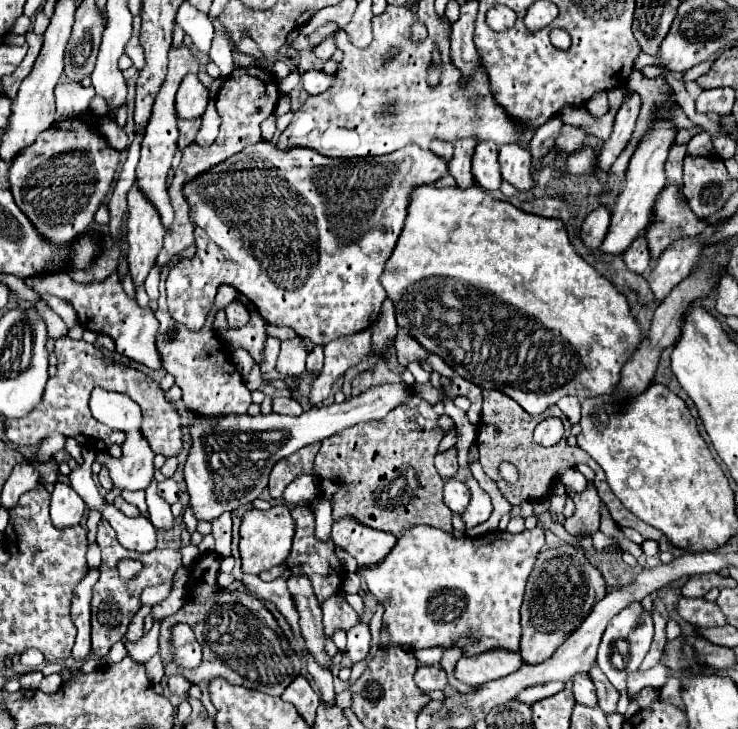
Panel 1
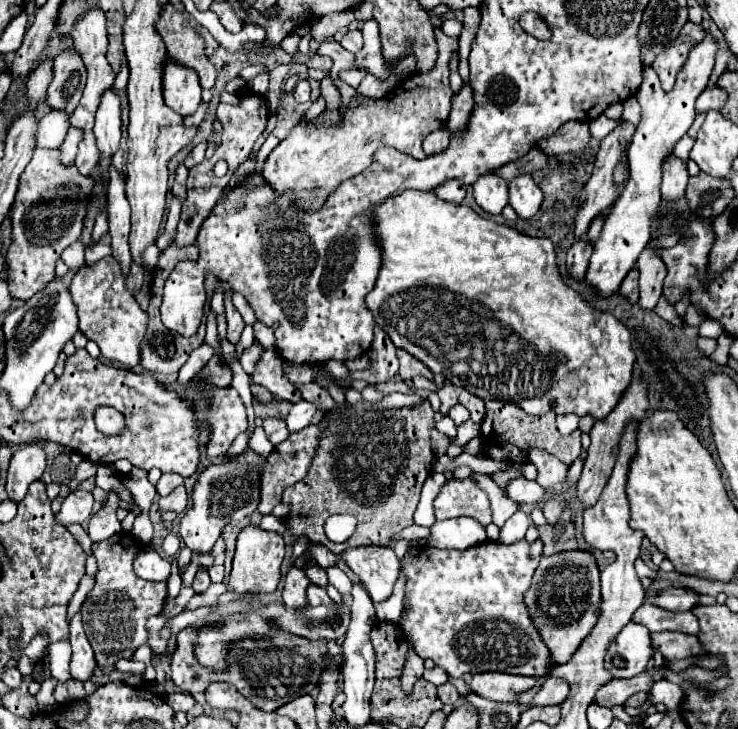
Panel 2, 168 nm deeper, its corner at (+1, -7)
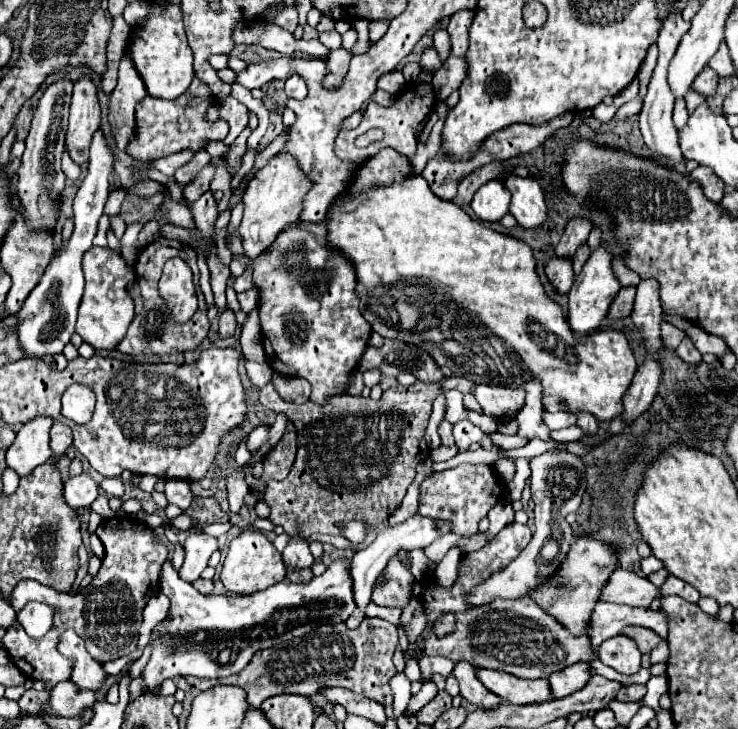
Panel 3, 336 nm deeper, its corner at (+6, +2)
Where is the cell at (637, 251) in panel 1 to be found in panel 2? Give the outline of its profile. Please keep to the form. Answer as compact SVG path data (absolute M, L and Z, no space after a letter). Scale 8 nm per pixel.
M632 269L626 275L626 279L624 279L622 287L620 287L620 295L624 299L628 299L630 303L638 303L638 269Z

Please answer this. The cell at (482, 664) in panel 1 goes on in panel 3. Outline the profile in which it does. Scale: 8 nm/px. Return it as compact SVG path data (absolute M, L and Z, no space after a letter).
M477 668L475 672L487 690L495 692L503 700L509 700L511 704L533 704L539 700L551 700L547 680L523 680L507 672L491 672L483 668Z

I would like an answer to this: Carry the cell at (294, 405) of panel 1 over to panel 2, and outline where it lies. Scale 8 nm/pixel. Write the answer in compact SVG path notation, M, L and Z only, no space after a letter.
M264 419L264 433L272 445L282 443L290 435L282 419Z

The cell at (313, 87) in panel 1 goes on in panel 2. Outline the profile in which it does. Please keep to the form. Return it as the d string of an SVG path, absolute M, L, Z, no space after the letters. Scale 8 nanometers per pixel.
M306 79L298 81L294 87L294 99L296 103L308 103L310 101L310 83Z

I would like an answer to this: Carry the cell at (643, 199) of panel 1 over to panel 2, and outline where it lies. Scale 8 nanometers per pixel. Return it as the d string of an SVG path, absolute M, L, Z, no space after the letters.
M706 33L706 37L694 45L688 61L682 65L676 85L670 93L664 93L656 71L652 67L644 67L644 81L636 93L636 99L642 107L642 121L636 127L636 133L632 137L630 149L628 149L628 161L630 161L630 181L622 195L618 197L610 217L604 221L602 235L594 243L594 253L590 257L590 265L586 271L586 283L596 295L610 297L620 289L620 283L628 275L628 271L636 265L640 253L650 241L650 219L661 202L662 163L672 153L676 141L690 129L694 121L694 101L698 95L706 89L712 65L716 61L718 43L712 33Z

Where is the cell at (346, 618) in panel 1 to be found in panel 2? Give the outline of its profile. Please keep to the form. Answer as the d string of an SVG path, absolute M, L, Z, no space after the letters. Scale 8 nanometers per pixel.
M310 583L308 585L308 603L310 605L328 605L330 603L330 597L328 597L326 589Z

